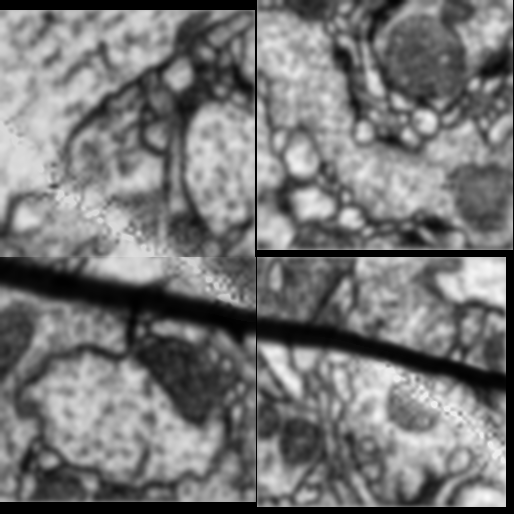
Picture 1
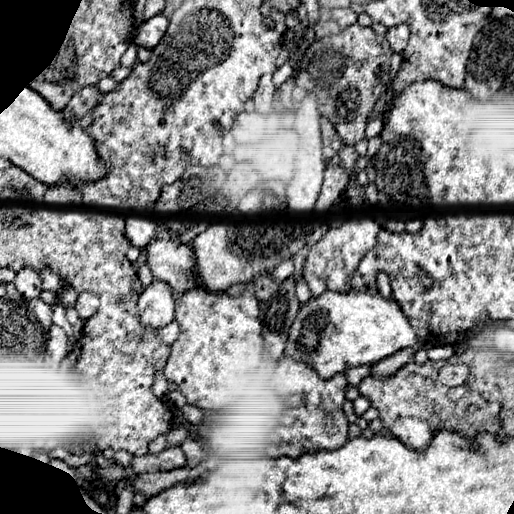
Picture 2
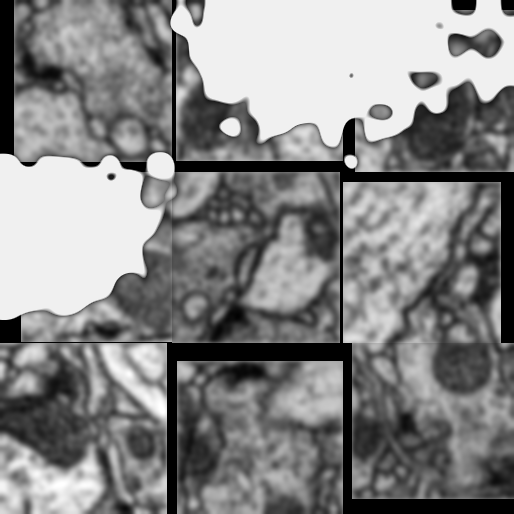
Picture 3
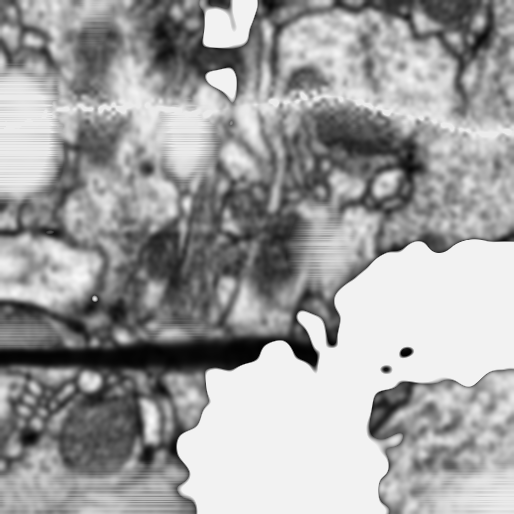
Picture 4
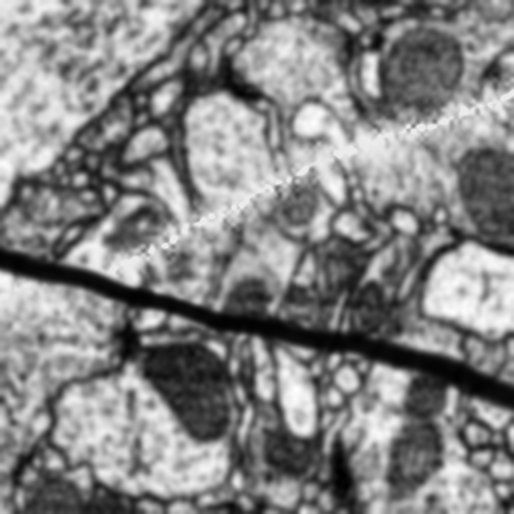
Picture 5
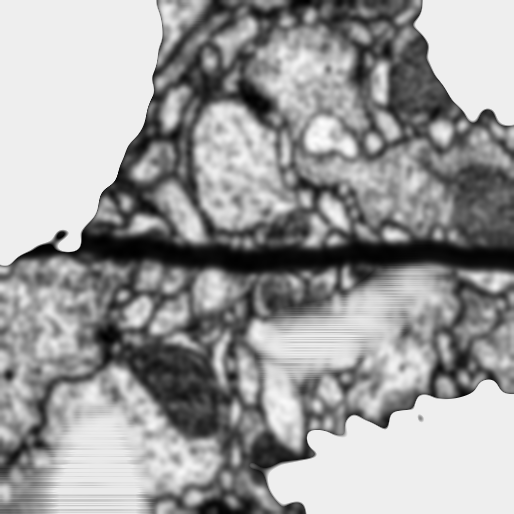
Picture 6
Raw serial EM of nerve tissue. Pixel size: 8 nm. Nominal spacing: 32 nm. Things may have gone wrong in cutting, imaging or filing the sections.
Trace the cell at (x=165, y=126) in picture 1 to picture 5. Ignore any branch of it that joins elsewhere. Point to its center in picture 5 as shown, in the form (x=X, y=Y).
(x=152, y=141)

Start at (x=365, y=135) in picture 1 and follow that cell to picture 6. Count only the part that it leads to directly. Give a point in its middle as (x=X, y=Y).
(x=372, y=141)

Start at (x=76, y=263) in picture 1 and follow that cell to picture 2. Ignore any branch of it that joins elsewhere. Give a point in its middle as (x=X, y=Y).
(x=380, y=369)

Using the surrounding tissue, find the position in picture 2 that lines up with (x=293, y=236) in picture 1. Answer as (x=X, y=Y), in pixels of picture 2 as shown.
(x=197, y=239)

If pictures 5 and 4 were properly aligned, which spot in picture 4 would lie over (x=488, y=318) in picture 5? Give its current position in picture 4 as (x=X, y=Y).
(x=39, y=246)

